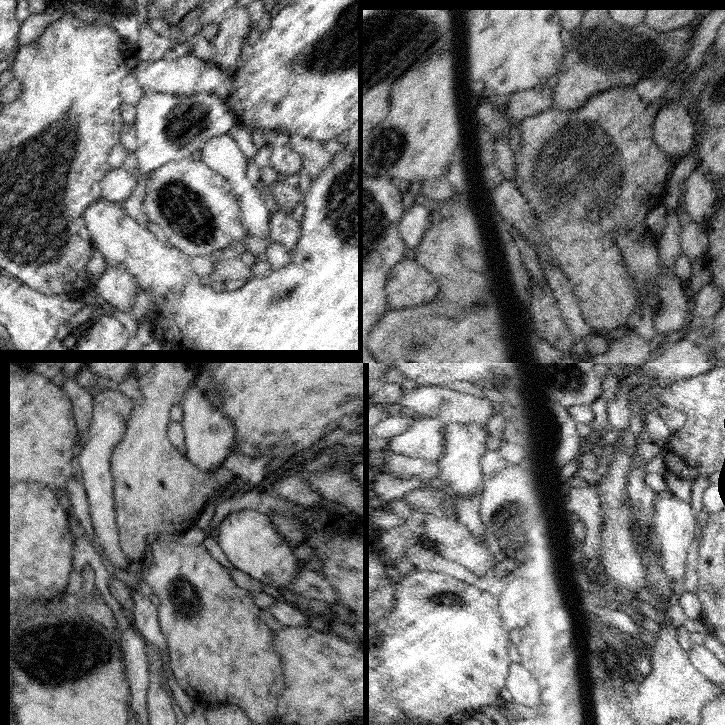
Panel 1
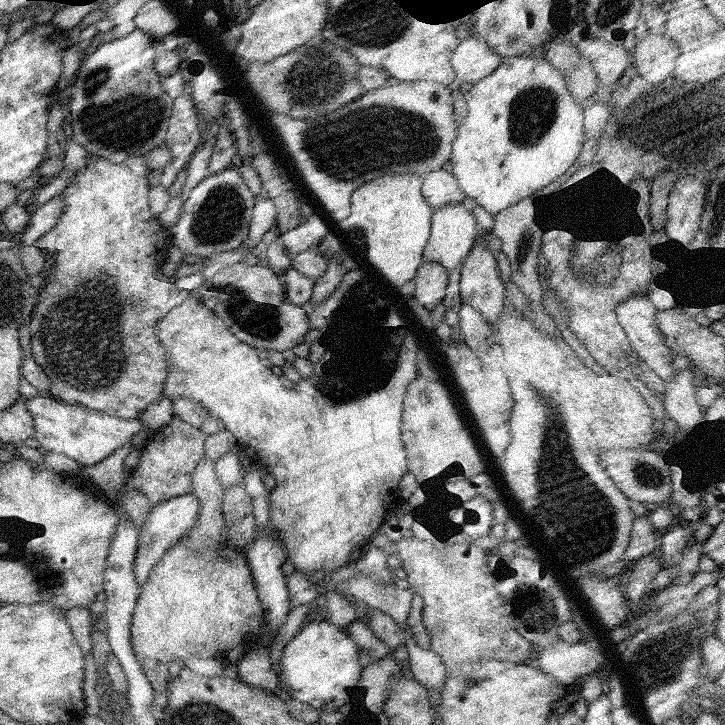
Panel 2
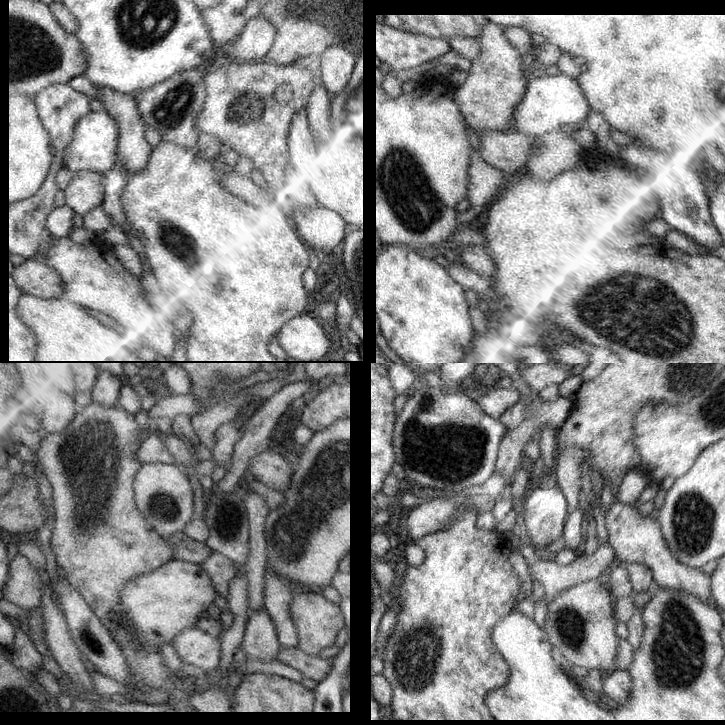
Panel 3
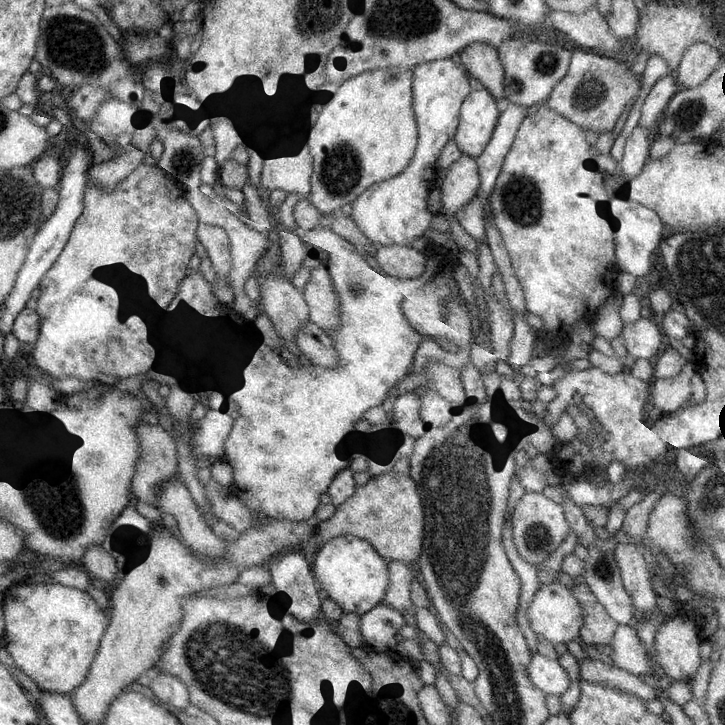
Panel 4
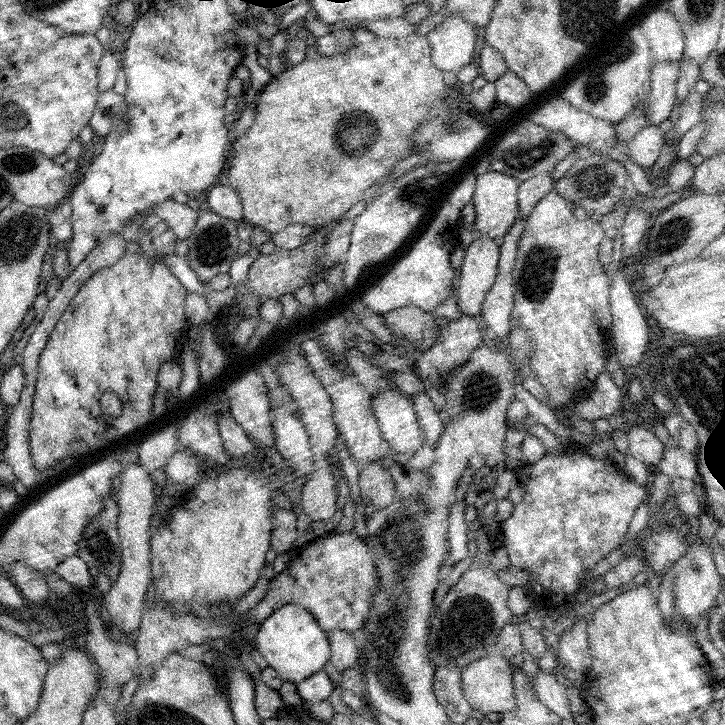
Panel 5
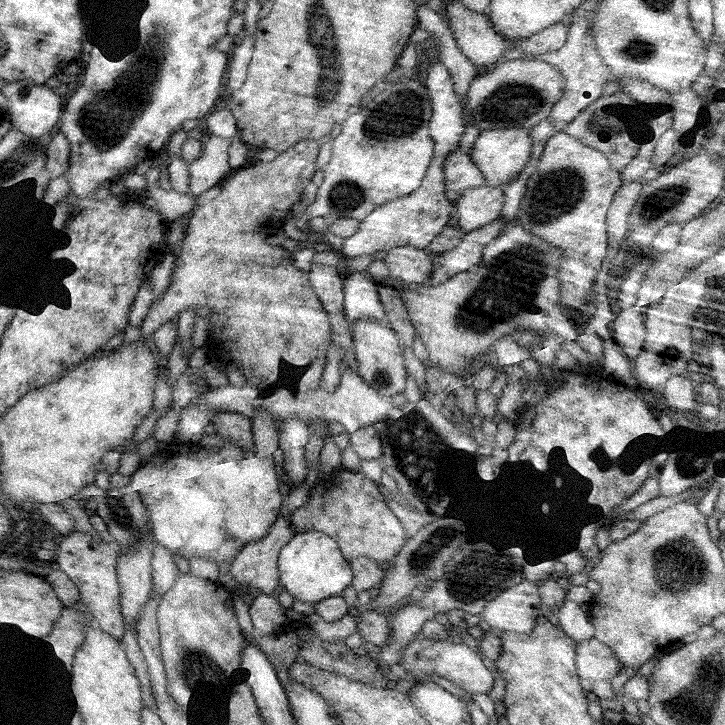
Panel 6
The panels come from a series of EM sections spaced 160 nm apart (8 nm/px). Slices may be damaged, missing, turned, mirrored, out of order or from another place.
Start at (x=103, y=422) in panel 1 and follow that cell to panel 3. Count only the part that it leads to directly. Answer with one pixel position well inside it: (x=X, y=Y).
(x=553, y=102)

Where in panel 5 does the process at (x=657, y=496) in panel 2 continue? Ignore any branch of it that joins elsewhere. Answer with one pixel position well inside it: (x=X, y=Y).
(x=643, y=446)

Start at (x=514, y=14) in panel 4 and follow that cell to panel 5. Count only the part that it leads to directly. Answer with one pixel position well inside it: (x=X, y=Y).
(x=511, y=91)

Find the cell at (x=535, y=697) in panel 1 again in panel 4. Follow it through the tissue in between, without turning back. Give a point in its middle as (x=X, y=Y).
(x=546, y=675)

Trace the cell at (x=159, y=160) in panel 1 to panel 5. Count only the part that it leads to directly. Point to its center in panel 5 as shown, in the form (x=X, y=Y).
(x=224, y=201)

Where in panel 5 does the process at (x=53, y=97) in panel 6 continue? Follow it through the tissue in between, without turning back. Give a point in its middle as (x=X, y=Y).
(x=37, y=181)

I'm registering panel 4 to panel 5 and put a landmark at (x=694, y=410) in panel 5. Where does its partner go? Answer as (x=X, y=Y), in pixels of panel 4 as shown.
(x=701, y=300)

